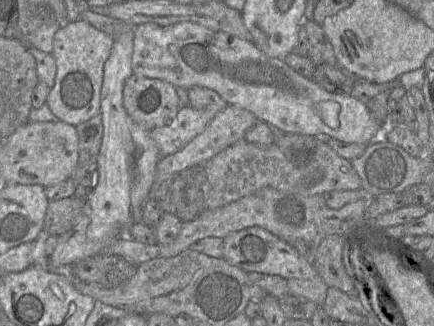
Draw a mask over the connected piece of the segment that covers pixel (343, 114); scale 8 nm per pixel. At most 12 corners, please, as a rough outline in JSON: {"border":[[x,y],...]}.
{"border":[[192,22],[134,28],[132,71],[216,91],[277,132],[384,132],[253,42]]}

